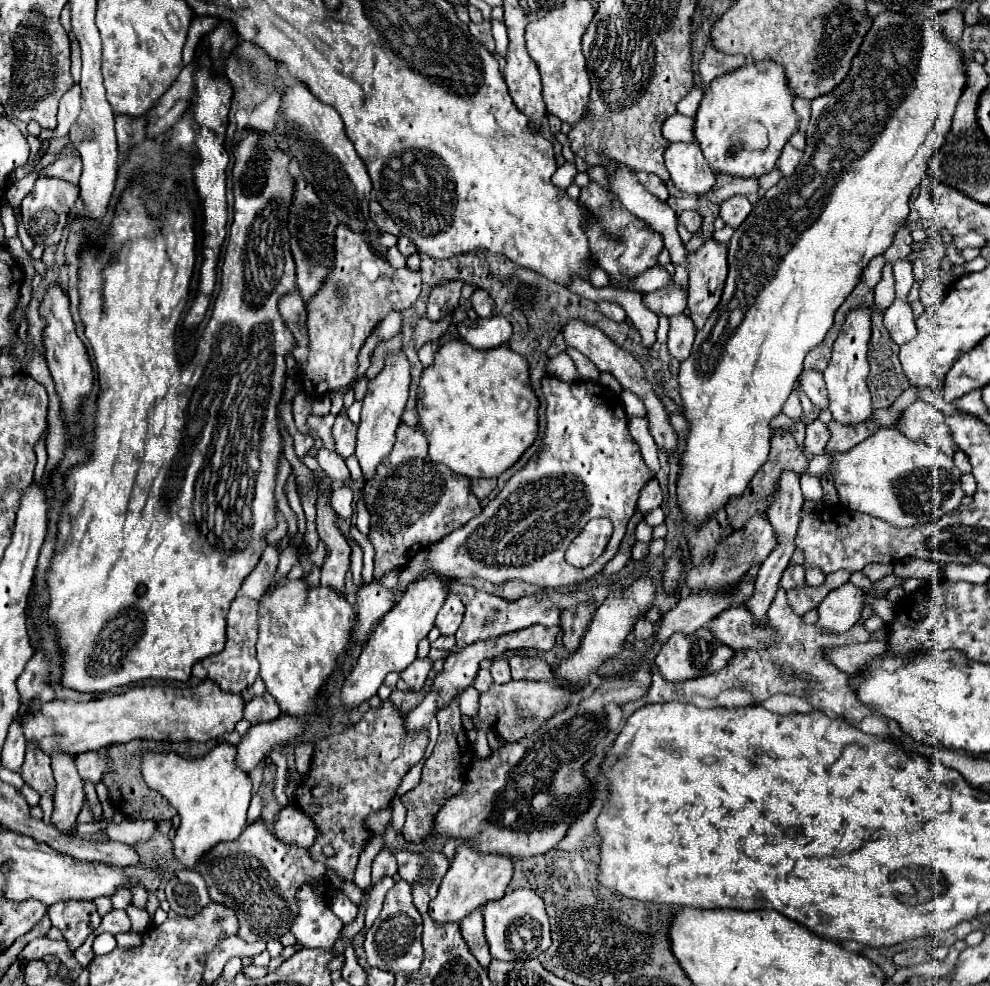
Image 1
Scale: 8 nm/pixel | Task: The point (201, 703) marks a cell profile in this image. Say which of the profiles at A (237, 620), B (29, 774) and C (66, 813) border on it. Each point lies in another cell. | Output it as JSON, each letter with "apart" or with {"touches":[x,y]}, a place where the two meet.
{"A":{"touches":[221,688]},"B":{"touches":[39,748]},"C":{"touches":[73,762]}}

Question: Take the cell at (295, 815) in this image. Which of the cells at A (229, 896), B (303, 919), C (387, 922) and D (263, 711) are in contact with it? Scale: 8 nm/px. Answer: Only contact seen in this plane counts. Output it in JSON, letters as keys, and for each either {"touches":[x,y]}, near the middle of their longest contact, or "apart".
{"A":{"touches":[288,842]},"B":"apart","C":"apart","D":"apart"}

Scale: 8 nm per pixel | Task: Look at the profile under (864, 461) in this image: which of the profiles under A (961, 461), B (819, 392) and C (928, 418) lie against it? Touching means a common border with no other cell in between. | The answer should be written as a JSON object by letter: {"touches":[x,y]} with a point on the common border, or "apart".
{"A":{"touches":[956,466]},"B":"apart","C":{"touches":[923,443]}}

